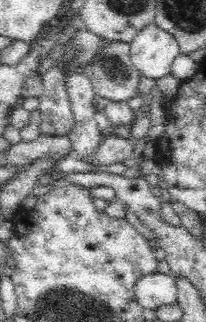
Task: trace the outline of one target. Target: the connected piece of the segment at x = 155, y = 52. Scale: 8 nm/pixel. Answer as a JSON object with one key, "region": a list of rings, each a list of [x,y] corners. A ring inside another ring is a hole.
{"region":[[[154,22],[143,27],[129,42],[128,51],[131,63],[142,77],[158,80],[171,74],[171,66],[178,54],[176,40],[167,34],[166,31],[158,28]]]}

